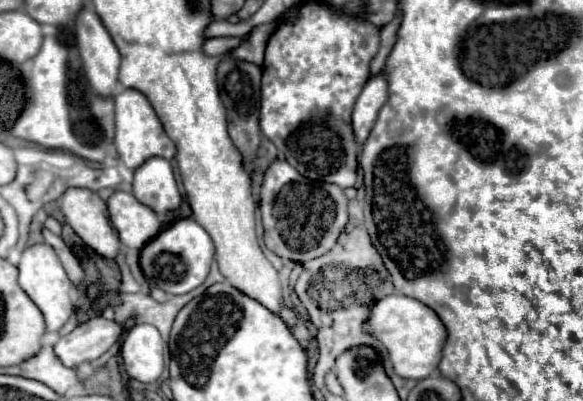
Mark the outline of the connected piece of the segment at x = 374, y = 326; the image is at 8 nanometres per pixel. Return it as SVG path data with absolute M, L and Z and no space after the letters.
M388 295L370 309L366 329L380 339L392 359L392 367L400 377L426 379L438 371L442 359L442 345L446 345L446 327L440 317L418 299L406 295Z

